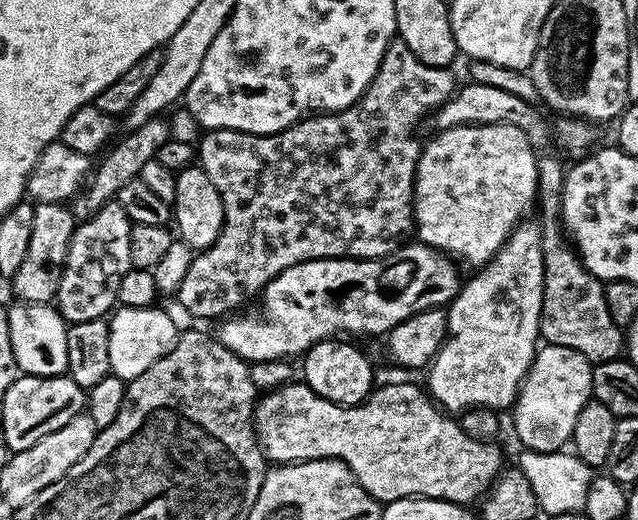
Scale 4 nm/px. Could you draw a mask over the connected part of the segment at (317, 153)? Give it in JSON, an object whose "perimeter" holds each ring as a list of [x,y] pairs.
{"perimeter":[[[393,41],[387,46],[387,52],[383,54],[383,60],[373,81],[354,107],[346,107],[344,111],[334,113],[312,113],[300,119],[298,123],[292,123],[283,131],[278,131],[276,135],[250,135],[244,131],[208,130],[197,144],[197,163],[205,173],[209,173],[214,178],[217,189],[223,198],[223,205],[227,209],[227,217],[217,241],[212,247],[198,252],[189,265],[188,272],[185,273],[184,280],[181,281],[177,292],[180,305],[189,314],[196,315],[199,319],[216,318],[215,320],[218,320],[220,317],[227,317],[238,312],[242,308],[239,306],[249,302],[254,295],[256,298],[269,281],[276,279],[285,269],[303,263],[306,259],[380,259],[381,256],[389,254],[400,246],[402,239],[399,238],[407,230],[410,232],[413,227],[415,170],[419,165],[421,152],[421,143],[415,140],[415,126],[427,114],[428,118],[432,113],[438,111],[442,103],[451,100],[451,96],[457,90],[453,72],[454,70],[446,67],[430,67],[417,61],[417,57],[413,57],[413,53],[409,53],[409,45]]]}

